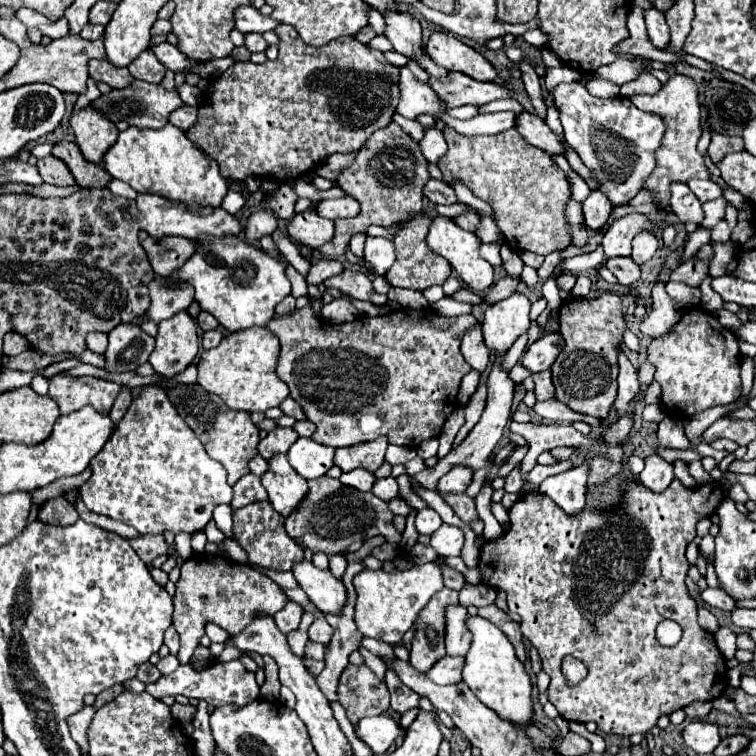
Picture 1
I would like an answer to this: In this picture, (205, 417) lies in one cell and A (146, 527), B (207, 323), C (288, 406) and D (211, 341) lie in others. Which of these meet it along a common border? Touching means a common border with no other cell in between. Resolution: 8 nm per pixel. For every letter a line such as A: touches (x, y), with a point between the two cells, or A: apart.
A: touches (198, 439)
B: apart
C: apart
D: apart

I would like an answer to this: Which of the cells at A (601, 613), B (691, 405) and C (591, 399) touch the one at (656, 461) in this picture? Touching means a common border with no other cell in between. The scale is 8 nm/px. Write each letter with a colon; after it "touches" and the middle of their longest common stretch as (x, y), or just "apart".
A: touches (655, 491)
B: apart
C: apart

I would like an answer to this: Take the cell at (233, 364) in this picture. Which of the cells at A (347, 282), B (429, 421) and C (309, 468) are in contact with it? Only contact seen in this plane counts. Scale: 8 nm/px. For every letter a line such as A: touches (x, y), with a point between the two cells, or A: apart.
A: apart
B: touches (277, 360)
C: apart

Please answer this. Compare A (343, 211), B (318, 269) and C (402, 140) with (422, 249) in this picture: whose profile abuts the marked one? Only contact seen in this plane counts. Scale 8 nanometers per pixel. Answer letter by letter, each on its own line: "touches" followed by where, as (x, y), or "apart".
A: apart
B: apart
C: touches (411, 219)

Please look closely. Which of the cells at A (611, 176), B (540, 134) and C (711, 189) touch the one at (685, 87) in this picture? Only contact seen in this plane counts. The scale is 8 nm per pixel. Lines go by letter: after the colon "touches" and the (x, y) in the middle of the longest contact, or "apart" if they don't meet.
A: touches (661, 139)
B: apart
C: touches (697, 178)

